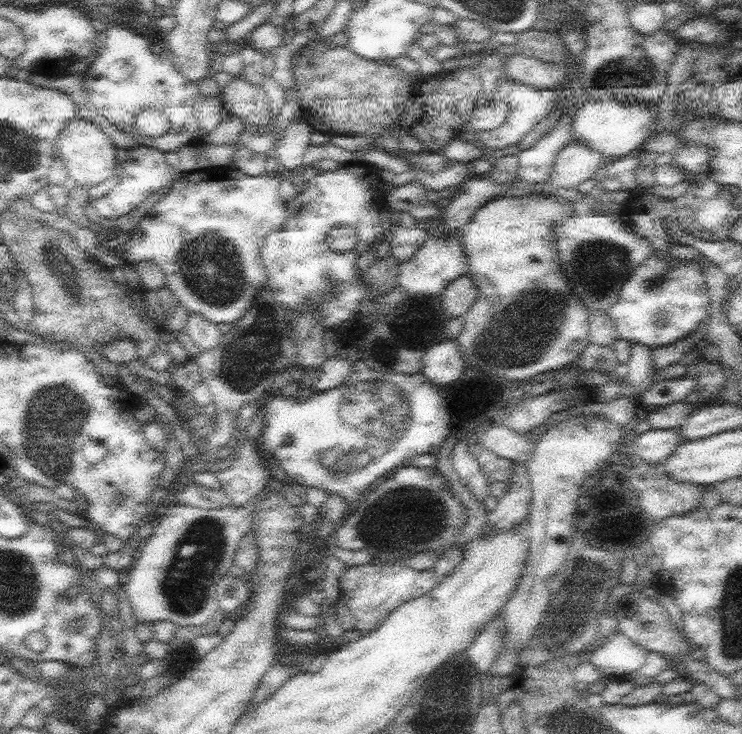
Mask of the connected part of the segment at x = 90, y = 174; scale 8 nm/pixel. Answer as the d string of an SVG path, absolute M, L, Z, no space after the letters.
M73 118L71 124L67 124L59 138L57 138L57 150L61 152L61 162L65 166L65 172L69 178L75 180L77 186L81 186L81 190L89 192L91 188L95 188L97 184L101 186L109 176L113 176L115 170L115 146L111 142L111 138L93 122L81 120L81 118Z

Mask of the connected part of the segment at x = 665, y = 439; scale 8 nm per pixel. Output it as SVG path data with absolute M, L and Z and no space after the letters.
M649 430L637 436L627 454L651 466L657 466L663 460L667 460L667 456L681 444L683 440L679 438L679 430Z

